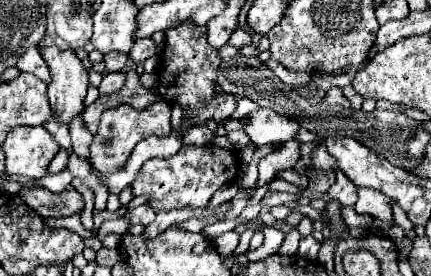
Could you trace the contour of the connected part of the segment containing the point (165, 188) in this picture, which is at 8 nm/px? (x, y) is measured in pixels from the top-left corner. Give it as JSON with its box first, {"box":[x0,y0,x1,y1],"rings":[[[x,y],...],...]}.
{"box":[132,145,240,211],"rings":[[[214,145],[208,147],[182,147],[174,157],[170,159],[154,159],[146,161],[136,179],[132,181],[134,195],[148,195],[148,207],[158,211],[170,211],[176,207],[206,207],[212,195],[226,183],[234,181],[240,173],[240,161],[238,155]]]}

